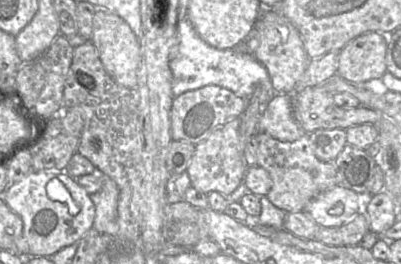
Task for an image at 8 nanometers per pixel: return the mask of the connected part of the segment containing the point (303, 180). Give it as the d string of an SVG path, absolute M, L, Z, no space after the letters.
M258 129L257 142L256 166L267 170L272 179L272 187L266 197L286 213L305 211L317 195L338 185L336 162L322 162L315 156L308 133L296 141L282 142Z

